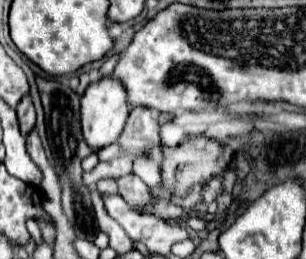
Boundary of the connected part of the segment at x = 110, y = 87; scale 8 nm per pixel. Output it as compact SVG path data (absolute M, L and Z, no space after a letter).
M111 77L91 83L81 97L81 131L85 133L85 143L89 143L89 147L93 147L95 153L101 147L107 147L109 143L115 143L125 127L127 115L129 115L129 105L127 105L125 87L121 83L113 81Z

